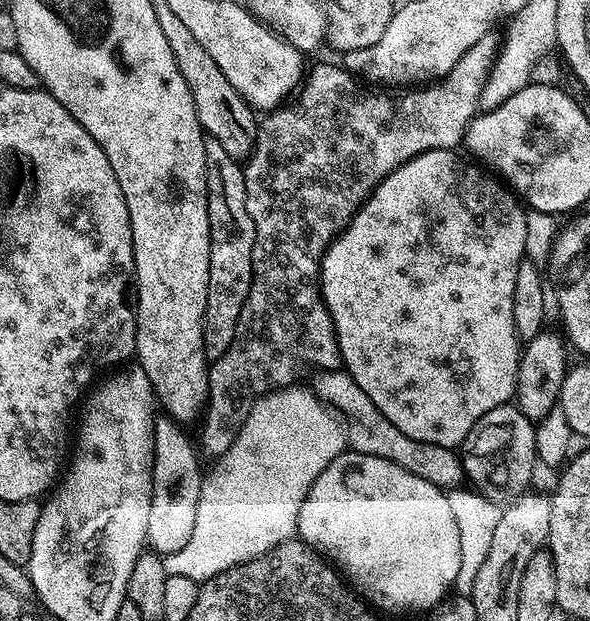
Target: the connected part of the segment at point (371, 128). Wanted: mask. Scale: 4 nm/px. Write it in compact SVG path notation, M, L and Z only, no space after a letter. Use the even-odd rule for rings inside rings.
M496 32L483 35L483 39L479 39L479 43L475 43L475 47L471 47L471 51L467 51L463 55L463 59L459 59L459 63L455 63L455 67L451 67L451 71L447 76L426 84L424 87L410 88L408 91L402 92L405 93L402 97L392 97L389 94L392 92L378 91L376 88L366 87L348 69L342 67L340 64L337 64L338 66L317 65L314 69L312 66L308 70L295 100L292 103L286 103L272 111L266 112L258 120L257 138L255 139L253 154L243 165L245 170L247 211L251 215L251 223L255 223L253 282L251 283L251 291L247 295L247 303L243 303L243 311L239 315L237 338L231 343L231 347L227 347L225 354L209 366L209 399L205 403L203 420L200 422L200 425L202 424L202 446L200 445L202 450L205 448L207 452L213 453L212 455L224 453L225 448L232 443L235 434L243 427L243 423L247 419L247 415L251 411L253 404L264 393L271 393L275 389L294 384L298 380L297 372L304 365L315 365L313 367L319 371L342 368L341 352L339 351L339 343L337 342L337 329L333 326L333 320L327 311L325 300L321 297L321 283L319 280L321 275L321 256L329 250L329 244L333 242L333 238L344 233L353 216L357 214L357 210L361 208L362 203L373 194L373 188L383 179L387 179L387 175L391 175L391 171L395 171L400 165L407 163L411 159L415 159L421 153L426 153L432 149L456 150L464 142L466 127L473 121L473 118L476 117L480 110L483 87L486 85L490 71L493 69L494 61L497 60L498 48L499 37Z

